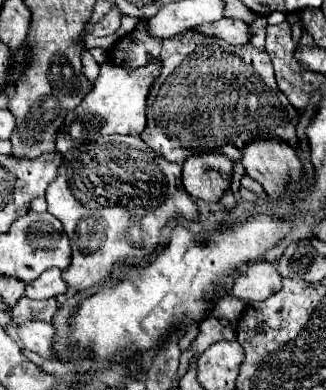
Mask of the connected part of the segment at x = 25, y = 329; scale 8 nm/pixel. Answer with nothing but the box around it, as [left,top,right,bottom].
[17,322,55,358]

